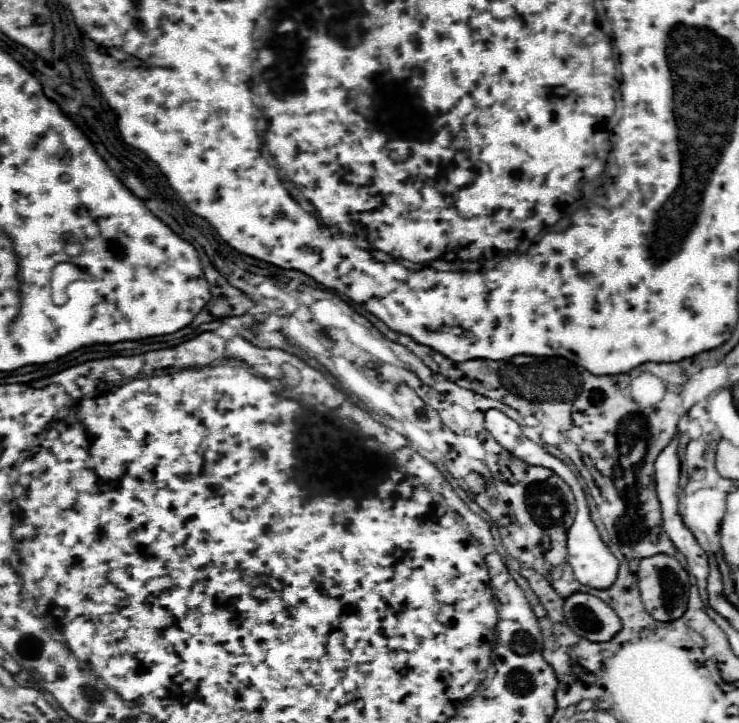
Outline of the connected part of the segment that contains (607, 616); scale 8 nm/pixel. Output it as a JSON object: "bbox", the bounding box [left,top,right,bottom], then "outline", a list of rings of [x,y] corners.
{"bbox":[564,593,622,641],"outline":[[[572,593],[564,601],[564,617],[576,635],[590,641],[610,641],[622,629],[616,611],[590,593]]]}

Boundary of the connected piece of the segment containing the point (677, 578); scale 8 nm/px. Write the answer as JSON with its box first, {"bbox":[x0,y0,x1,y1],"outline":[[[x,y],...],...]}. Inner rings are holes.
{"bbox":[638,555,690,621],"outline":[[[652,555],[652,557],[642,559],[640,569],[638,569],[638,585],[640,585],[640,593],[642,593],[642,603],[656,621],[674,621],[674,619],[682,617],[682,613],[686,611],[690,579],[688,579],[686,569],[678,563],[676,557]]]}

